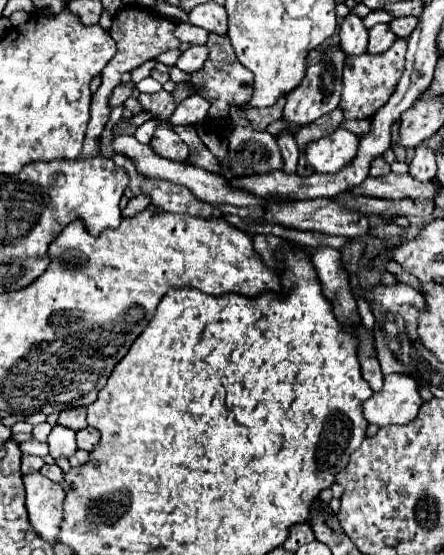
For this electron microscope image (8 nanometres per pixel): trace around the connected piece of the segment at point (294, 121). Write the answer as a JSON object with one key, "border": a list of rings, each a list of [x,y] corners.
{"border":[[[326,47],[324,53],[326,55],[320,63],[316,63],[314,67],[308,67],[306,77],[300,83],[300,87],[296,87],[294,91],[290,91],[286,95],[282,121],[288,125],[288,129],[284,129],[284,131],[290,131],[292,125],[304,127],[308,123],[314,123],[318,117],[322,117],[322,115],[326,115],[326,113],[330,113],[332,109],[338,107],[340,91],[342,91],[342,67],[344,67],[346,53],[340,47]]]}

